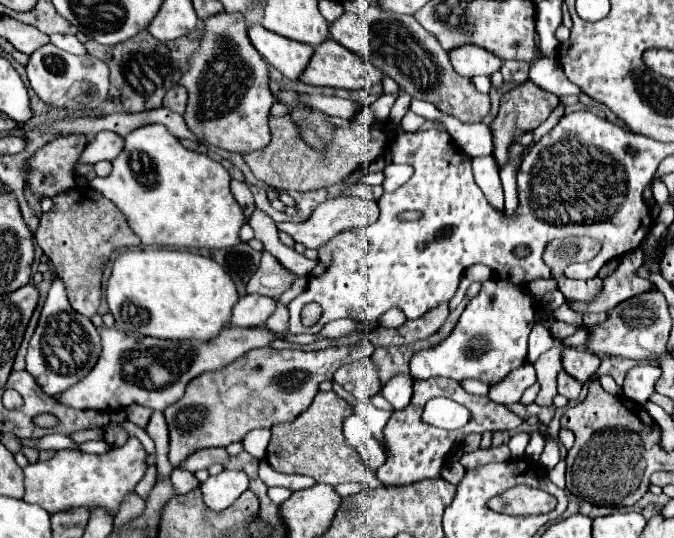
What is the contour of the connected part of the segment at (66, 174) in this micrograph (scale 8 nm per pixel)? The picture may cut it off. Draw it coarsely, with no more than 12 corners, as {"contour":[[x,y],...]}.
{"contour":[[63,134],[29,160],[27,180],[41,198],[75,186],[87,140]]}

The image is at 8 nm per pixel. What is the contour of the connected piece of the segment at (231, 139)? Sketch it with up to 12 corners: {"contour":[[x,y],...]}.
{"contour":[[243,14],[205,20],[181,86],[201,144],[269,144],[265,60]]}

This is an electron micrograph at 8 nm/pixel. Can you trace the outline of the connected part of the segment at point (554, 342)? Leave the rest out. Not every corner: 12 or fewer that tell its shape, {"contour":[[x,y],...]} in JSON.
{"contour":[[543,324],[529,334],[529,356],[533,364],[549,348],[567,348],[553,338]]}

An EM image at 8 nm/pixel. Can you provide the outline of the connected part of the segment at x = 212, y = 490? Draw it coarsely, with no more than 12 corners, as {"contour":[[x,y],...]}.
{"contour":[[223,470],[199,484],[205,504],[219,512],[249,488],[241,470]]}

